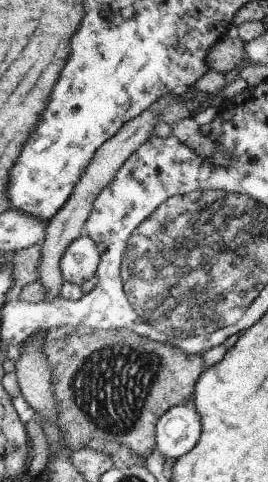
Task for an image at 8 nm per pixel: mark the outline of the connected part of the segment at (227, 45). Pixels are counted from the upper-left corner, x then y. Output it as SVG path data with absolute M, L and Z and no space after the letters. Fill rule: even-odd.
M225 35L205 55L207 69L217 71L217 73L231 71L237 63L240 64L244 59L244 43L238 36L230 38Z

